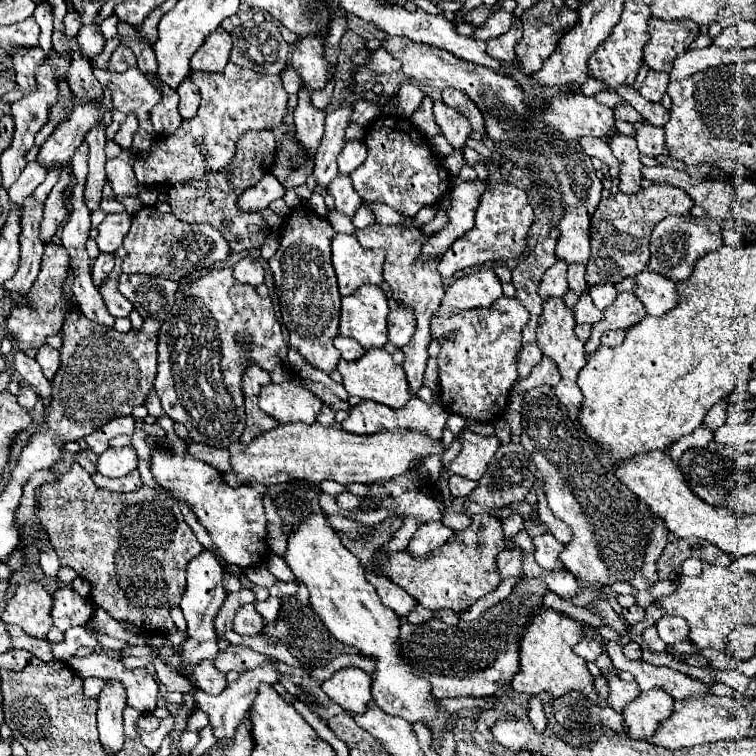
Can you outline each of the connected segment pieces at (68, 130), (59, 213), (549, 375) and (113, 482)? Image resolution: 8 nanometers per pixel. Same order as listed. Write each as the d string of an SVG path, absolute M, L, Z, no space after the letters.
M90 104L74 106L74 112L70 114L70 118L64 120L50 134L50 138L42 144L42 148L38 152L38 160L46 168L52 168L52 164L56 164L56 162L62 162L62 164L70 162L76 148L84 142L86 132L94 124L98 124L98 120L102 120L104 114L106 114L104 104L102 104L102 108L90 108Z
M64 166L58 184L50 190L50 194L48 194L46 202L44 202L44 220L42 220L42 226L40 226L40 240L42 242L52 240L58 226L64 222L64 218L68 214L64 204L62 204L62 190L66 188L68 182L70 182L70 170Z
M544 356L544 358L540 360L540 364L536 364L536 366L532 368L532 372L530 372L528 378L518 380L518 382L514 384L514 392L522 396L522 394L524 394L526 390L530 390L530 388L538 388L538 386L544 386L544 384L556 386L558 380L560 380L560 376L558 376L558 366L554 364L554 360L548 360L548 356Z
M138 470L130 472L124 478L108 478L108 476L96 474L96 476L92 476L92 480L96 482L96 486L106 488L106 490L112 490L112 492L134 492L134 490L138 490L138 488L144 486Z

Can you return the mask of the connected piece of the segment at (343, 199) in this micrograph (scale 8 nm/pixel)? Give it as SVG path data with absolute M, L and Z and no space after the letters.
M338 174L332 182L330 182L330 196L336 202L336 210L348 218L354 218L356 210L362 206L362 198L354 192L350 176L348 174Z

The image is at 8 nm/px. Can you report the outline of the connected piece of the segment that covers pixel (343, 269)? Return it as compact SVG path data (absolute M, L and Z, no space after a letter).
M334 234L332 264L340 296L352 296L362 284L382 282L384 252L362 248L354 234Z

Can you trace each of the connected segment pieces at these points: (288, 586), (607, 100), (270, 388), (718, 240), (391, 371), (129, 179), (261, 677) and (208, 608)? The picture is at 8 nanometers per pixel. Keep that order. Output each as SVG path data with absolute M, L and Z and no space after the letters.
M278 582L276 586L270 588L270 594L276 596L276 598L282 598L282 596L294 596L298 592L298 582Z
M598 92L598 94L594 94L594 98L600 102L600 104L604 104L604 106L610 106L610 108L614 108L618 102L622 102L622 98L616 94L616 92Z
M300 376L288 380L286 384L266 384L262 386L260 408L276 418L278 422L304 422L314 424L316 416L322 408L322 400L314 396L304 384Z
M690 214L684 216L668 216L662 222L656 224L652 238L650 238L650 270L672 278L676 282L682 282L686 278L690 278L696 260L700 260L702 256L714 252L716 248L720 248L722 242L722 228L716 220L710 220L708 216L704 218L694 218Z
M370 348L356 362L340 360L338 372L344 378L344 388L348 390L350 396L358 396L362 400L374 400L374 402L380 402L380 404L390 406L390 408L402 408L410 400L406 372L402 366L394 364L392 356L384 348Z
M125 150L118 158L106 162L106 174L116 196L138 196L142 188L140 184L136 184L133 160L132 152Z
M268 658L268 662L252 668L252 670L246 670L240 674L240 678L236 682L230 682L222 694L218 696L210 696L206 692L202 692L198 686L194 686L194 700L198 700L198 706L202 706L202 710L208 714L210 718L210 726L214 730L214 738L218 744L222 746L230 746L234 744L234 732L238 730L238 724L242 724L246 712L250 710L252 702L254 702L254 696L258 692L258 684L260 682L268 682L268 684L274 684L278 680L278 670L276 670L276 664L278 660L276 658Z
M204 548L198 556L194 556L194 560L190 560L188 564L188 570L186 570L186 578L188 578L188 584L186 584L186 592L182 596L182 602L180 602L180 608L184 612L184 618L188 622L188 640L180 646L182 650L182 656L184 656L184 662L188 666L188 672L192 672L192 668L208 658L212 660L218 652L218 646L216 646L216 632L214 632L214 616L218 612L218 608L222 606L224 598L226 598L226 590L222 586L222 564L218 562L216 554L208 548Z

